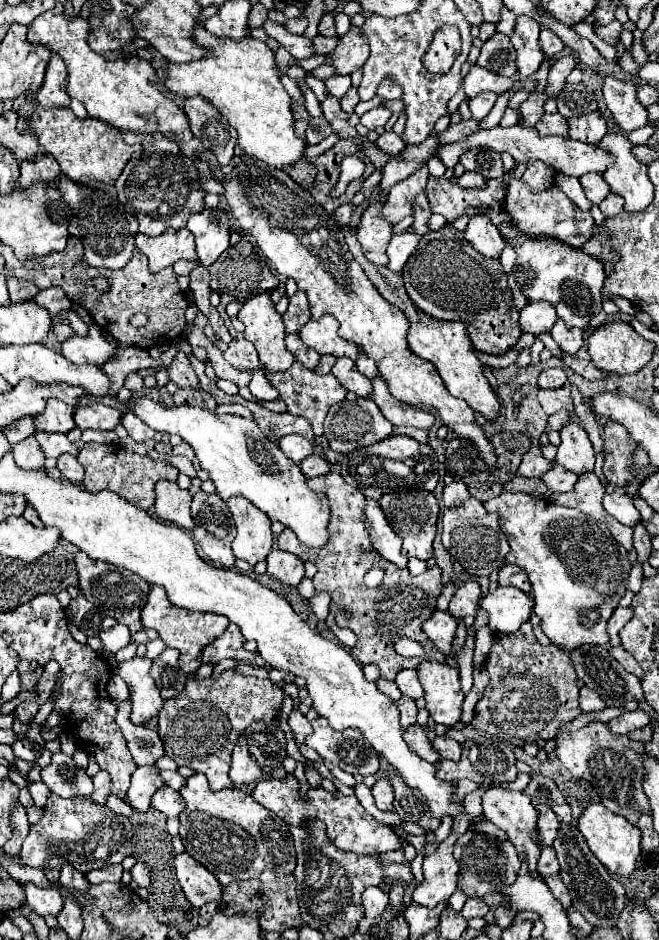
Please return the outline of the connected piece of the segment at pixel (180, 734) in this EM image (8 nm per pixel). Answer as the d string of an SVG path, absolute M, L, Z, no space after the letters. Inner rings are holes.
M225 670L219 678L189 678L185 690L165 702L159 712L159 736L165 754L179 766L189 766L207 776L211 790L233 786L229 778L231 752L239 734L255 720L273 722L275 710L281 708L283 690L273 680L241 676Z

